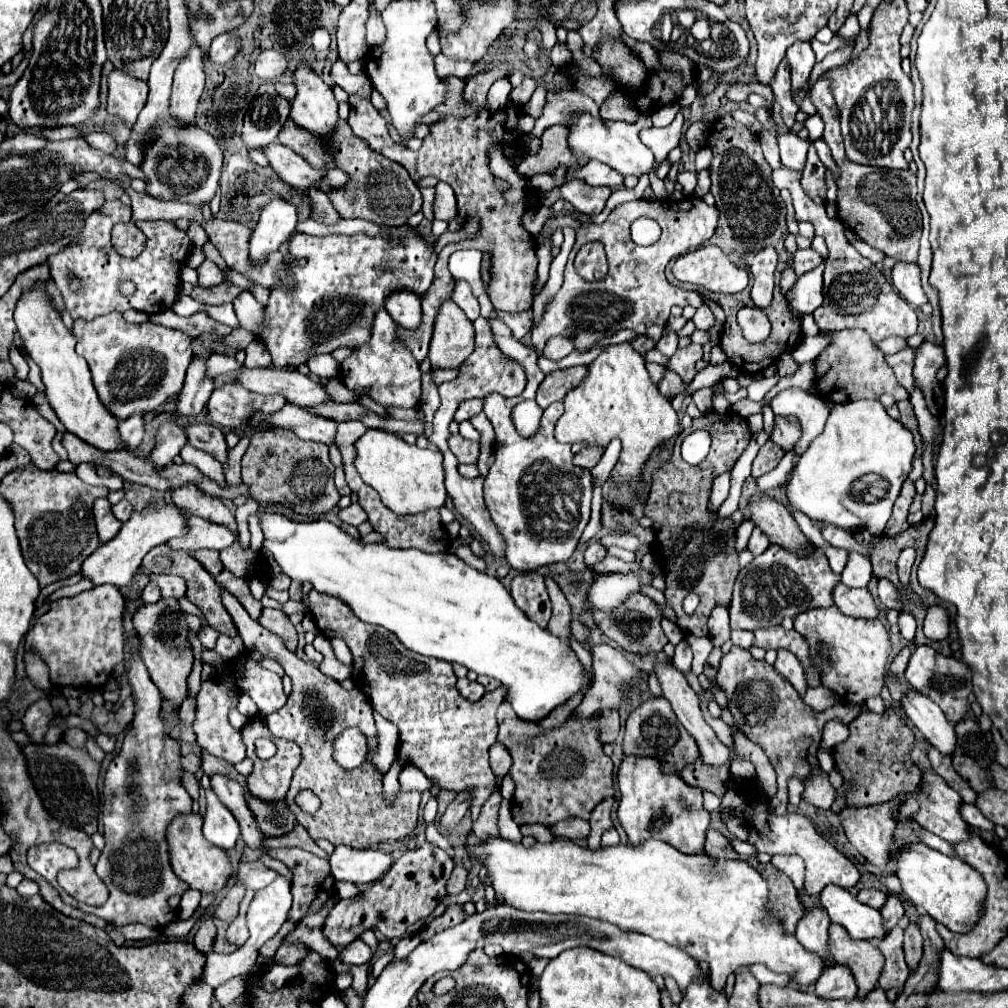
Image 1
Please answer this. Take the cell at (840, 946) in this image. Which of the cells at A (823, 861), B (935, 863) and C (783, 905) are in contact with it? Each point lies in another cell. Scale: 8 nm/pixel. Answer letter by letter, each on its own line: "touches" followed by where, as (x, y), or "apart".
A: apart
B: apart
C: apart

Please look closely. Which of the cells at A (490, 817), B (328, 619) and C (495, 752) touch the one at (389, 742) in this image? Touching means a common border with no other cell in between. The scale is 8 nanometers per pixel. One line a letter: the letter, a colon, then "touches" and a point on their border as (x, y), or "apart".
A: apart
B: touches (394, 726)
C: apart

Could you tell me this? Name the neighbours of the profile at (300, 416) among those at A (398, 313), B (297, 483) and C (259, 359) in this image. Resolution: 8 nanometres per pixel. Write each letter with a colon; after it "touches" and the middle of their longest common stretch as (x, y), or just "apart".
A: apart
B: touches (298, 436)
C: apart

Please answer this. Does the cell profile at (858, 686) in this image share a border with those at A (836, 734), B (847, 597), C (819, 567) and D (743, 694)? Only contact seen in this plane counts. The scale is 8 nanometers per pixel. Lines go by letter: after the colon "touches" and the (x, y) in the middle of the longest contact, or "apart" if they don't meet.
A: apart
B: touches (853, 616)
C: touches (812, 608)
D: touches (850, 702)

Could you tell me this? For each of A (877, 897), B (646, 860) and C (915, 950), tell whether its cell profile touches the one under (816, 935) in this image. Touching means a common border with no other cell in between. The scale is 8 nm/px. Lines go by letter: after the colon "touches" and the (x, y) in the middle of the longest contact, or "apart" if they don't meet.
A: apart
B: touches (809, 950)
C: apart

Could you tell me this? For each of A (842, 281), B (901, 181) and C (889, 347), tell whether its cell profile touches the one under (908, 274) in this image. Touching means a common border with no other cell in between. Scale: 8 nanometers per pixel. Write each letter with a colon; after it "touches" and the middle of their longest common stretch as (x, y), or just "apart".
A: touches (902, 297)
B: touches (906, 260)
C: apart

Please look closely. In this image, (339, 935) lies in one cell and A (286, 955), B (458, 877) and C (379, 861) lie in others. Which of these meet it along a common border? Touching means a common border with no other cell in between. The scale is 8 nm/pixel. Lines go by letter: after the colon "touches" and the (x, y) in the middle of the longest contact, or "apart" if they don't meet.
A: apart
B: touches (448, 879)
C: touches (387, 872)

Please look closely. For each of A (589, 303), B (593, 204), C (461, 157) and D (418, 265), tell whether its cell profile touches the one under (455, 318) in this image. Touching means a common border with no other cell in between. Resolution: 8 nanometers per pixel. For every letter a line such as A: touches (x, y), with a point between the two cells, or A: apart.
A: apart
B: apart
C: touches (433, 325)
D: apart

